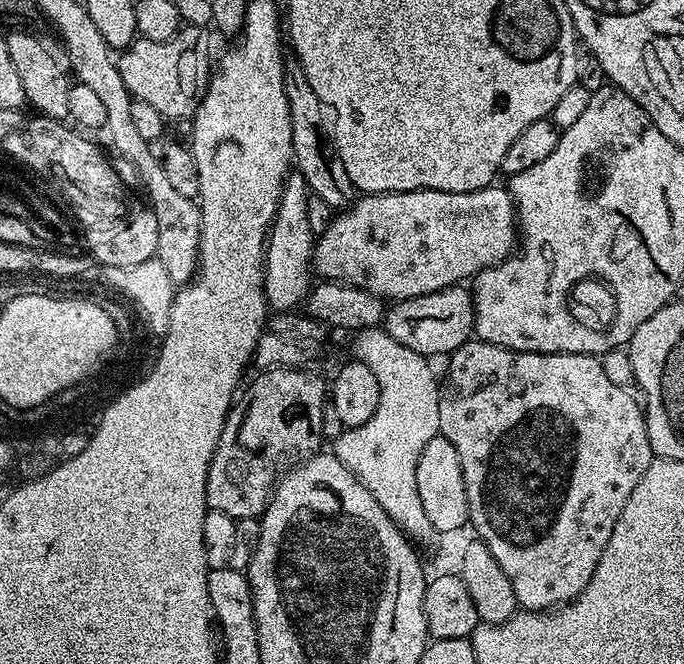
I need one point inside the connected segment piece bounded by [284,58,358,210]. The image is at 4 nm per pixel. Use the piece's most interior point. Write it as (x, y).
(314, 154)

